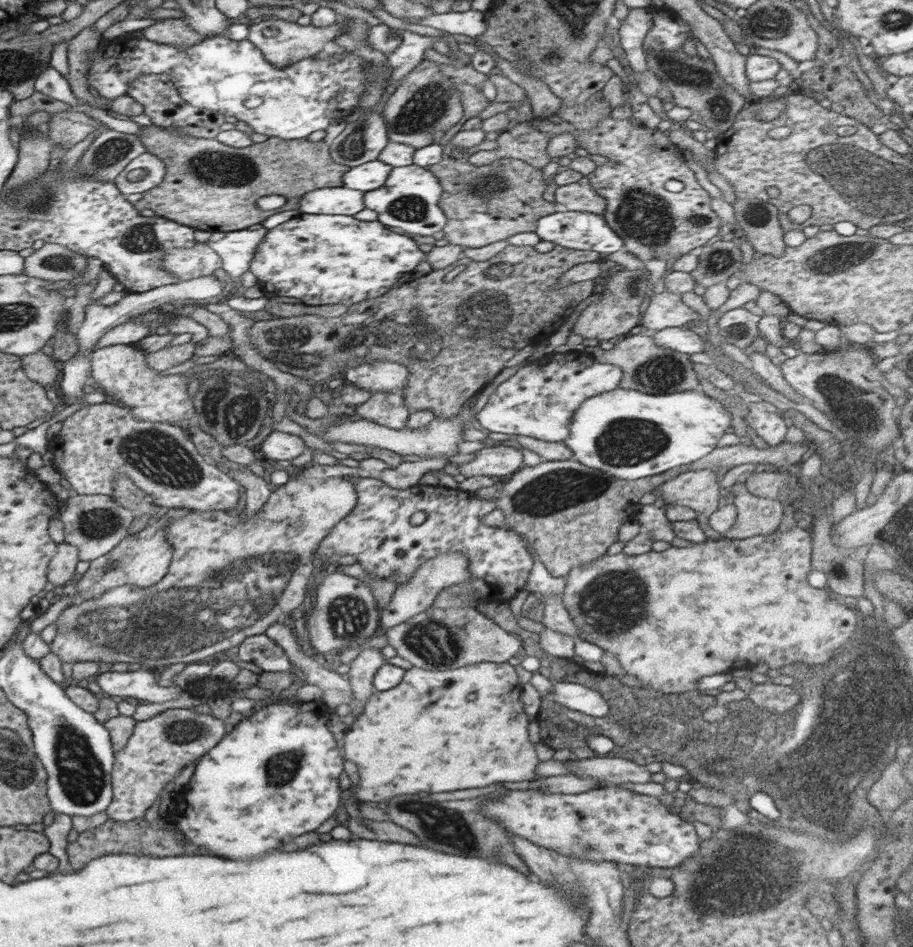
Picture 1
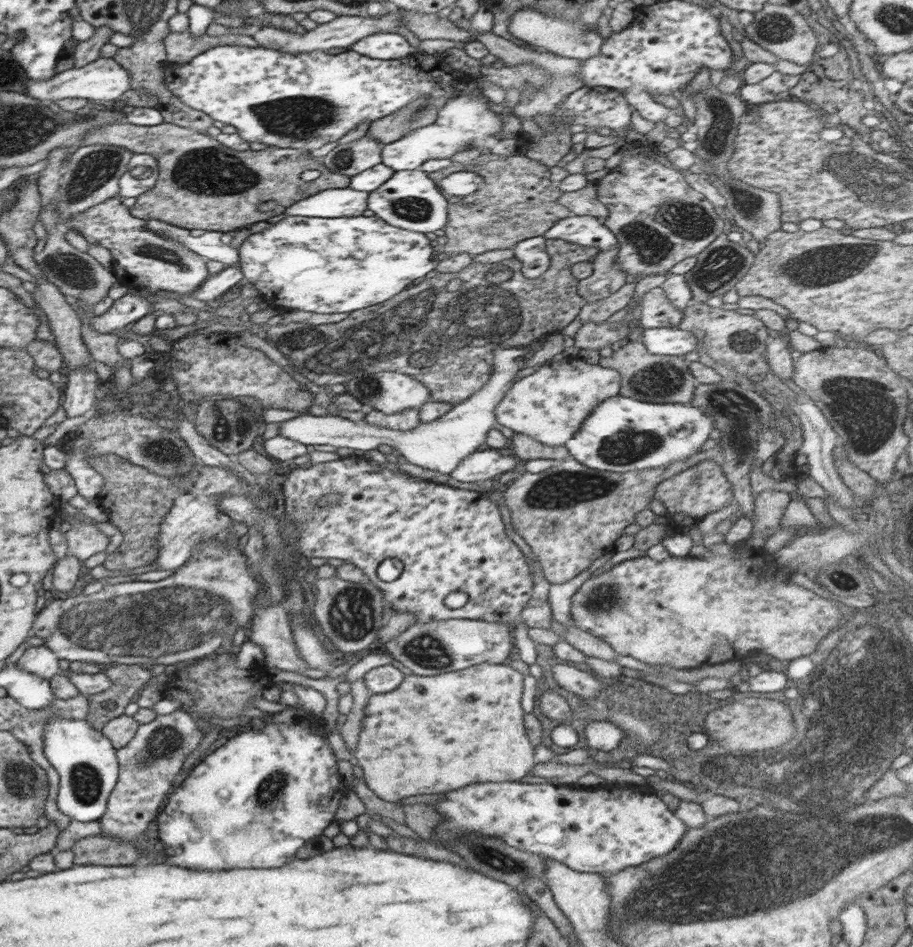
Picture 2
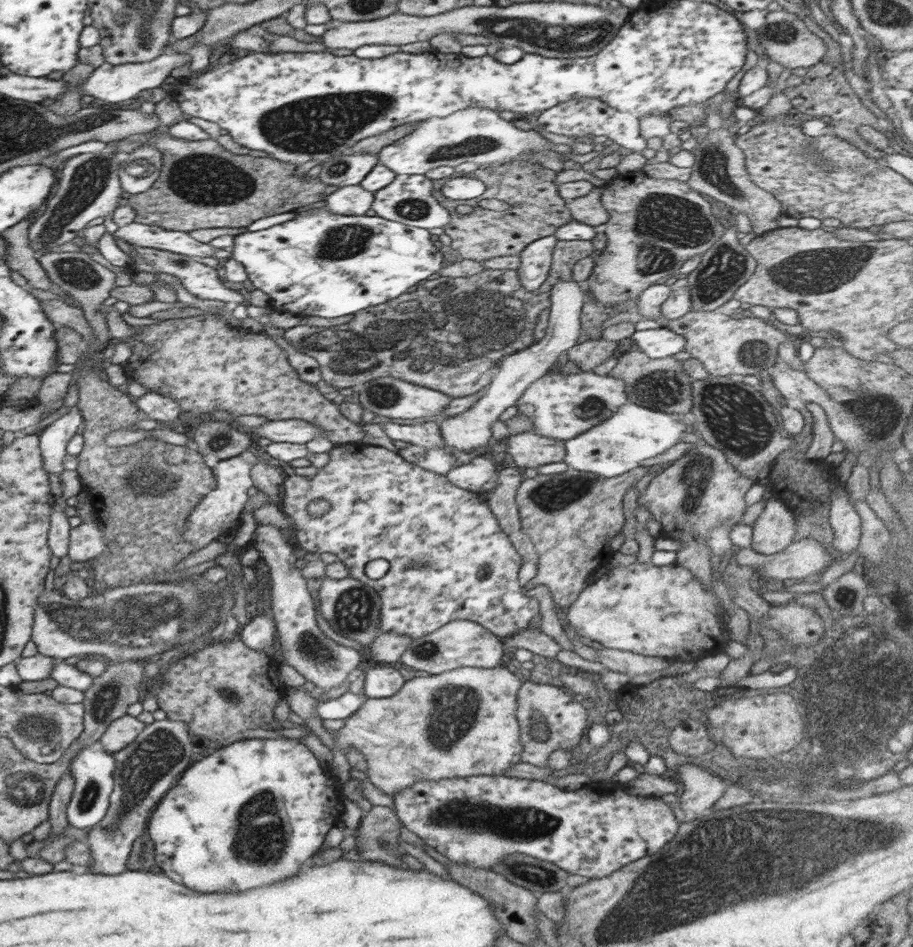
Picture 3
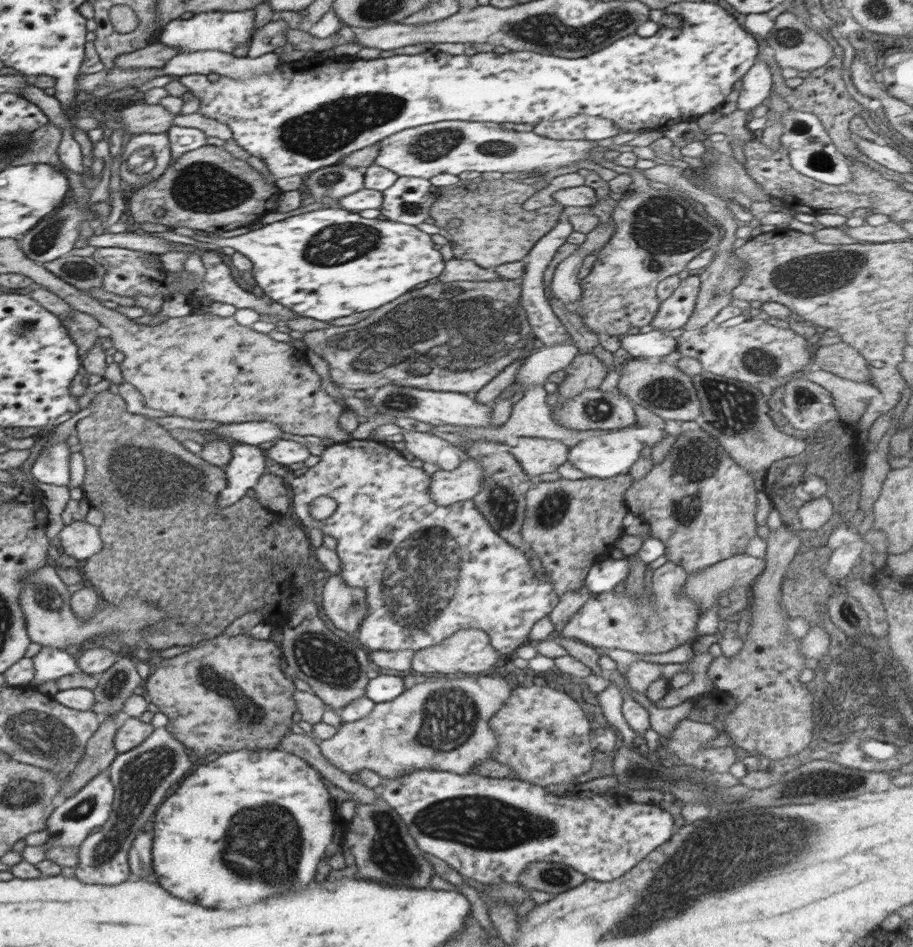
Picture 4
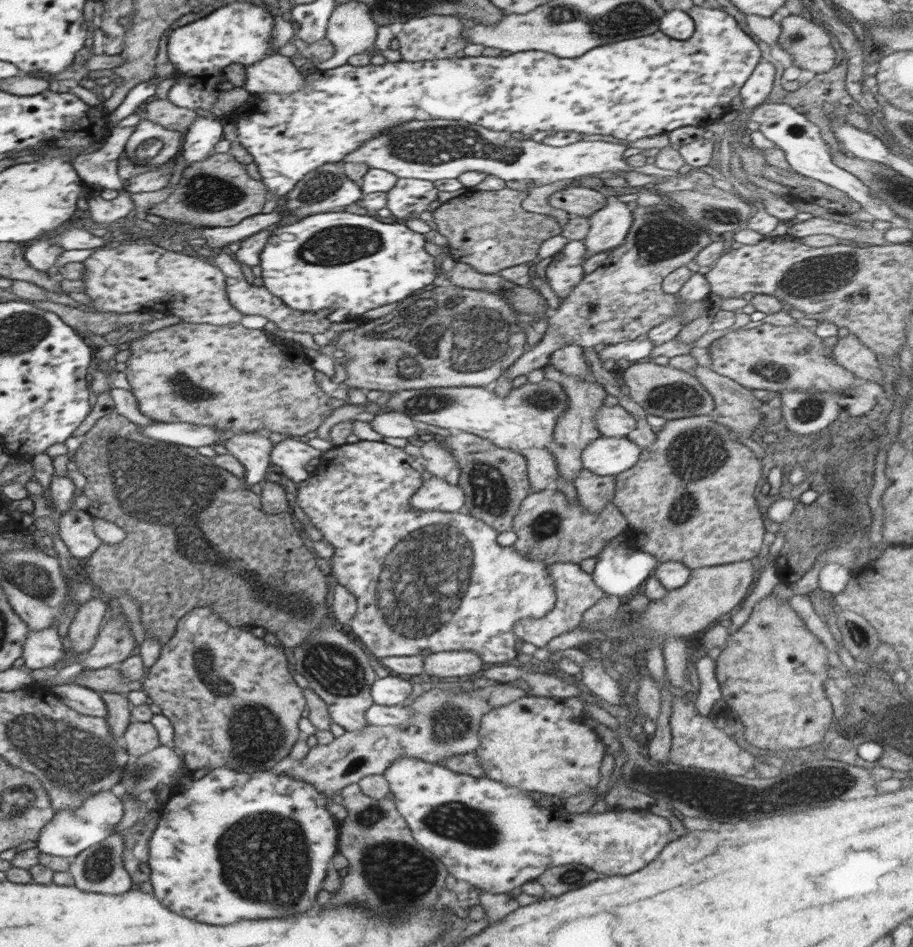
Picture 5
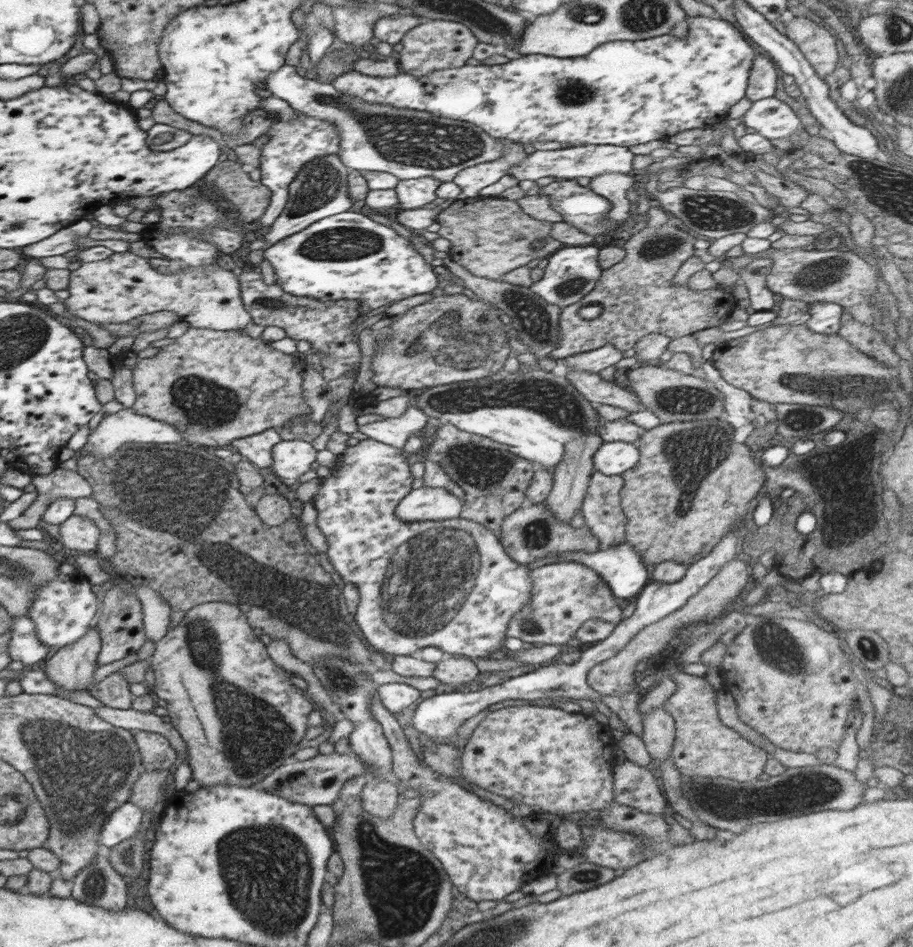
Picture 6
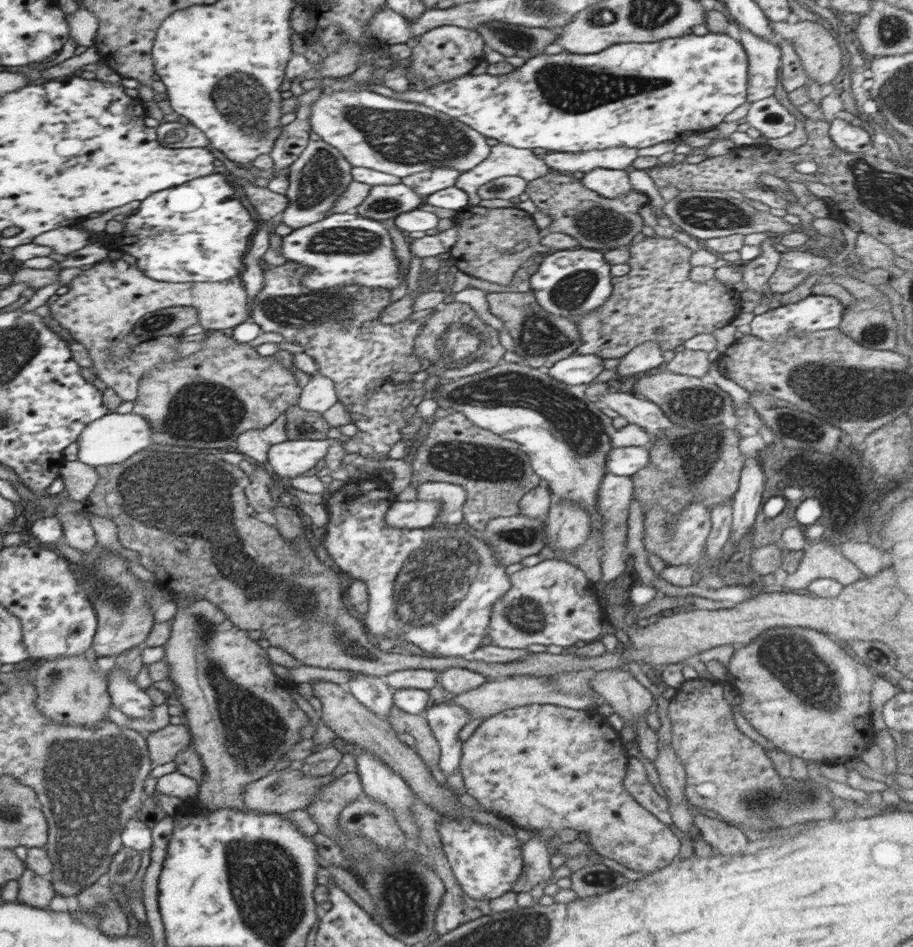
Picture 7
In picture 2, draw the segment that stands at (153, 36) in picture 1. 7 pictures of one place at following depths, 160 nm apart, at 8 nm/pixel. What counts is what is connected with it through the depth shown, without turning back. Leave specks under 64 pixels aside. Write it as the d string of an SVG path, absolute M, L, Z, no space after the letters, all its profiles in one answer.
M188 28L184 32L170 31L164 40L167 60L175 64L186 64L199 54L226 45L257 48L258 42L249 35L192 36Z

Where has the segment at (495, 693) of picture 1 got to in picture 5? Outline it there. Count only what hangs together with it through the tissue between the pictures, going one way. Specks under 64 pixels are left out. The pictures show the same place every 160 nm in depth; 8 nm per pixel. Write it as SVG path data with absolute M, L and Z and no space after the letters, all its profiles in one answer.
M433 688L422 693L415 699L414 703L406 707L411 710L410 714L412 714L412 719L408 720L408 723L396 726L387 725L386 727L368 724L368 727L364 727L362 731L347 731L343 736L334 738L334 741L328 745L317 745L311 748L302 760L293 763L287 774L292 776L292 779L310 783L314 789L330 798L336 793L341 793L346 786L358 783L364 776L383 775L388 766L398 758L416 758L416 760L442 765L441 762L445 761L446 758L475 753L478 750L481 720L489 710L493 709L488 703L488 698L483 698L477 694L477 690L450 691L440 688Z

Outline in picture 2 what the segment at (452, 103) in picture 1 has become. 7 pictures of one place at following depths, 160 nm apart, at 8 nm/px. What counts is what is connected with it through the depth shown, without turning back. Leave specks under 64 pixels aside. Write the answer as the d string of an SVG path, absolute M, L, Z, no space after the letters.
M421 96L396 112L371 122L367 136L384 145L396 142L408 132L432 124L448 98Z

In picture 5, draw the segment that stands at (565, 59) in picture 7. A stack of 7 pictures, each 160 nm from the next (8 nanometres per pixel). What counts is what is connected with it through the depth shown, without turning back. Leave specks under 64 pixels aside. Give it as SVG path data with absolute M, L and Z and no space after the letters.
M694 5L687 12L695 22L694 36L686 40L678 40L666 36L662 31L658 30L652 34L641 36L638 38L624 38L624 40L616 41L614 44L606 44L606 46L598 46L594 50L589 50L580 58L559 58L555 54L543 53L539 50L527 50L521 53L514 53L508 56L476 56L476 58L452 57L450 59L438 60L420 60L408 62L387 61L382 65L366 65L352 66L349 63L332 68L330 70L317 70L305 78L305 86L302 86L298 92L290 94L278 94L277 92L264 92L262 94L252 93L240 108L237 108L234 113L235 126L238 133L238 141L240 144L253 156L255 163L258 165L258 170L262 176L261 181L265 184L267 190L275 194L282 202L284 196L287 195L295 184L304 178L305 174L314 172L319 166L326 163L337 163L341 165L343 158L350 154L353 150L359 148L362 143L365 143L369 138L380 134L387 128L400 125L403 122L411 120L434 120L446 119L452 121L464 121L468 124L476 124L478 126L496 130L498 132L521 132L528 136L545 130L554 132L574 132L586 135L602 134L602 136L614 136L617 140L627 140L634 142L646 136L656 136L656 134L668 133L671 130L676 130L681 126L703 126L712 124L731 105L734 96L740 94L740 89L748 80L748 77L754 72L756 66L761 62L760 47L758 44L738 25L734 17L716 10L708 5Z

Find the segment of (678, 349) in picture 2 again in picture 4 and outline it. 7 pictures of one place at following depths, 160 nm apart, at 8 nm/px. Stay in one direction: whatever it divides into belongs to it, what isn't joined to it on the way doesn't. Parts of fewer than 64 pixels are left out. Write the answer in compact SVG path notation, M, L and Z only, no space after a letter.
M658 329L648 333L624 335L621 347L633 357L657 360L678 350L676 338Z

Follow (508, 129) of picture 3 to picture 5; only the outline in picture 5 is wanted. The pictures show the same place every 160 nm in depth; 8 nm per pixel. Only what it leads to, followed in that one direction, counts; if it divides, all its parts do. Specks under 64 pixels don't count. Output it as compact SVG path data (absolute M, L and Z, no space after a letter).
M446 119L411 120L387 128L380 134L369 138L358 149L346 155L341 163L364 162L370 169L376 168L390 172L394 176L397 176L398 179L422 179L430 182L457 179L460 174L468 171L488 172L489 175L499 176L504 180L538 180L542 184L552 184L552 182L566 180L566 178L579 181L582 177L600 174L600 172L613 172L623 175L628 171L636 171L672 180L676 177L684 177L686 172L689 171L688 167L683 172L680 172L676 170L664 170L664 168L658 168L655 164L647 163L642 167L634 168L624 158L624 152L626 152L627 147L622 145L622 143L598 140L578 141L566 146L548 146L547 144L534 142L532 139L524 140L524 142L520 142L520 140L523 139L512 138L510 133L504 131L498 132L476 124L468 124L464 121Z

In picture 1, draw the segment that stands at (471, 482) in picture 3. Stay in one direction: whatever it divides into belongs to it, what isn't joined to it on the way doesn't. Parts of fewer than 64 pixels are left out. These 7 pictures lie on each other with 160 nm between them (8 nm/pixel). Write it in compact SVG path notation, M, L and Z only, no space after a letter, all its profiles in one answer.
M495 443L475 452L470 462L455 468L455 472L470 476L506 476L523 467L523 452L514 447Z

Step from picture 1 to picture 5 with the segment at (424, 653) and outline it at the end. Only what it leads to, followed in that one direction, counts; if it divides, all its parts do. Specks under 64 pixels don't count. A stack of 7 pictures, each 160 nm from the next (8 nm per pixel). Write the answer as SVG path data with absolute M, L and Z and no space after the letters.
M444 650L442 652L431 653L428 657L423 659L424 661L424 678L436 679L440 678L452 678L456 676L460 679L469 679L481 674L482 670L488 664L486 664L482 658L471 650Z

